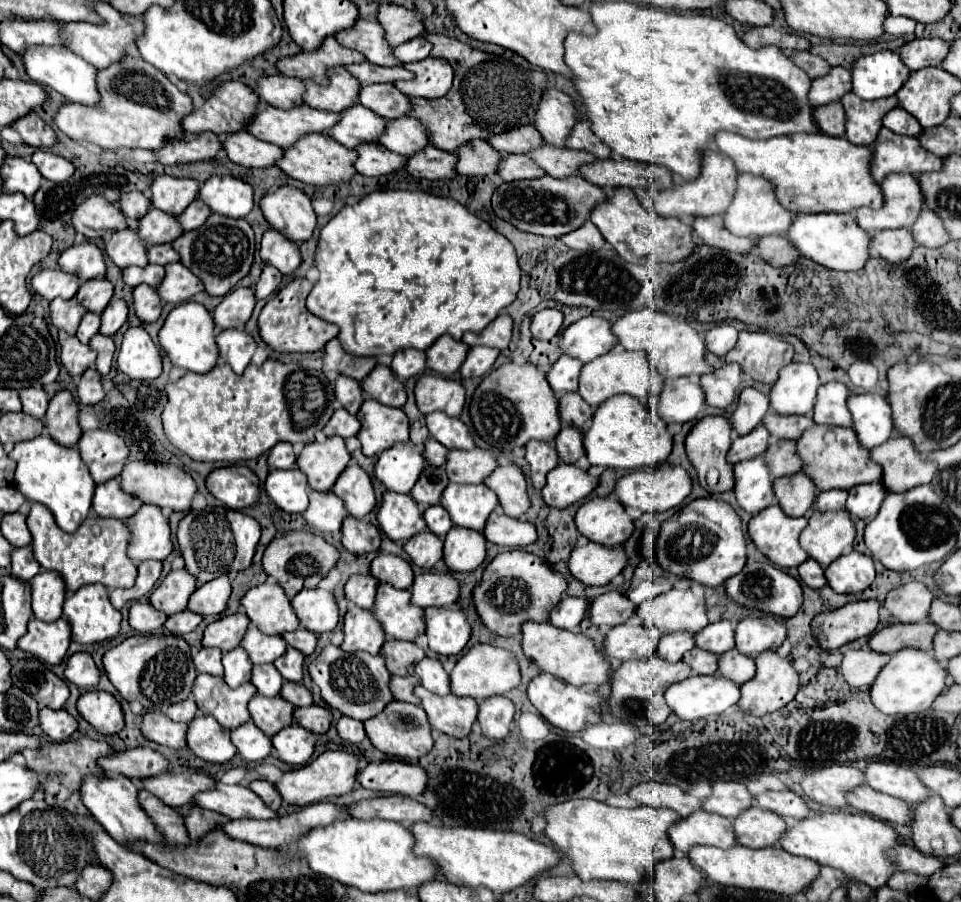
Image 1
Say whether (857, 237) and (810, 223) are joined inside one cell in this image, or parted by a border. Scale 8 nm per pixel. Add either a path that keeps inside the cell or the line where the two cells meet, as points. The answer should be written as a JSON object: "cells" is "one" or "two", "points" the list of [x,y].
{"cells":"one","points":[[833,237]]}

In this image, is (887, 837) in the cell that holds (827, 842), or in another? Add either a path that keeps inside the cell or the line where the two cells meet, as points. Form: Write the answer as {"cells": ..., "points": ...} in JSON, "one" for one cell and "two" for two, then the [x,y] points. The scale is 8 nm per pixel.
{"cells":"one","points":[[857,835]]}

